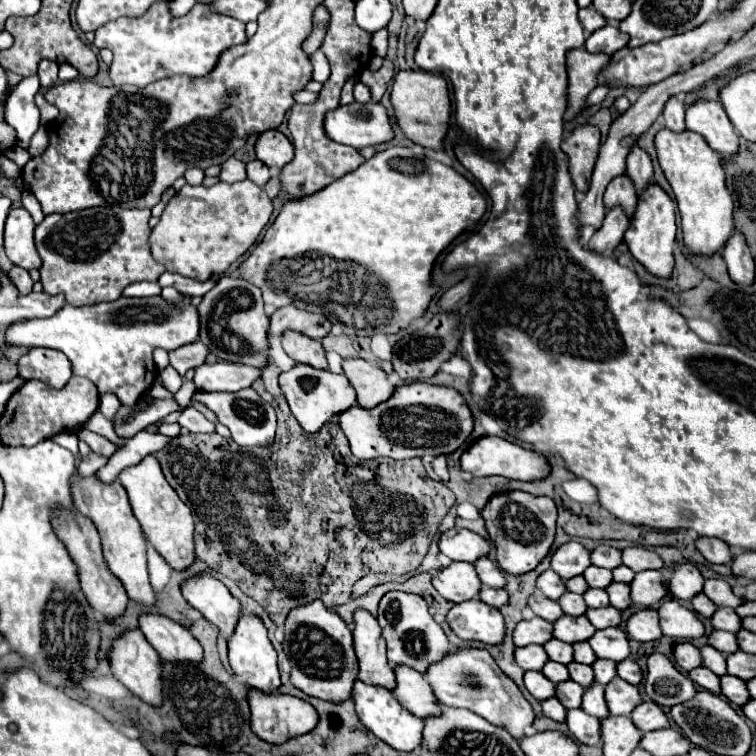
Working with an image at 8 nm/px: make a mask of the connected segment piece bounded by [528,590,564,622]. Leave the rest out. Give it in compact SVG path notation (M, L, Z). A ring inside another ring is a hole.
M536 590L536 592L530 596L528 606L532 608L532 612L534 612L536 616L540 616L540 618L544 618L544 620L548 620L548 622L556 622L560 616L564 616L560 604L554 602L554 600L548 600L540 590Z

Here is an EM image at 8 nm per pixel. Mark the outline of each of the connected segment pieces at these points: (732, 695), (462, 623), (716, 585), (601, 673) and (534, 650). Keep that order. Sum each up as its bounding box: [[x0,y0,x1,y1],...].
[[720,676,750,706],[448,600,506,646],[704,578,744,608],[592,660,616,686],[514,646,548,672]]

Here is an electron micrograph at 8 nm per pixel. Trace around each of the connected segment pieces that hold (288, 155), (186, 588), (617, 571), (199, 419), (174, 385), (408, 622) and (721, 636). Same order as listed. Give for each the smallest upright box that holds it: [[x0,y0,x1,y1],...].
[[256,130,294,168],[182,574,242,636],[612,566,634,584],[178,408,216,434],[160,366,182,392],[378,592,450,672],[708,630,738,654]]

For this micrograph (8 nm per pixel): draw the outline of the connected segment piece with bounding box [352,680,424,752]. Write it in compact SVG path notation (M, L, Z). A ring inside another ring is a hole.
M356 680L354 690L352 690L352 700L356 704L356 712L358 718L362 720L362 724L382 742L386 742L388 746L400 750L400 752L414 752L416 748L420 748L422 744L422 728L424 728L424 720L412 716L406 708L400 706L400 702L392 696L392 692L388 692L386 688L380 686L368 686L360 680Z

